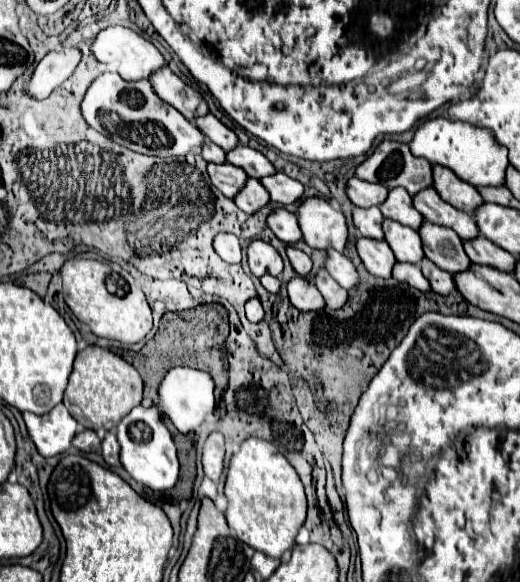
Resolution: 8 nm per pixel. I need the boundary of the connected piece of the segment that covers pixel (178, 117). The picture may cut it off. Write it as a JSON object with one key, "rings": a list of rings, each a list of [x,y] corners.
{"rings":[[[103,73],[93,81],[83,99],[83,117],[93,129],[101,131],[115,143],[143,155],[179,157],[199,153],[205,141],[205,135],[195,123],[187,121],[175,107],[159,99],[149,79],[125,81],[119,77],[119,73]]]}

